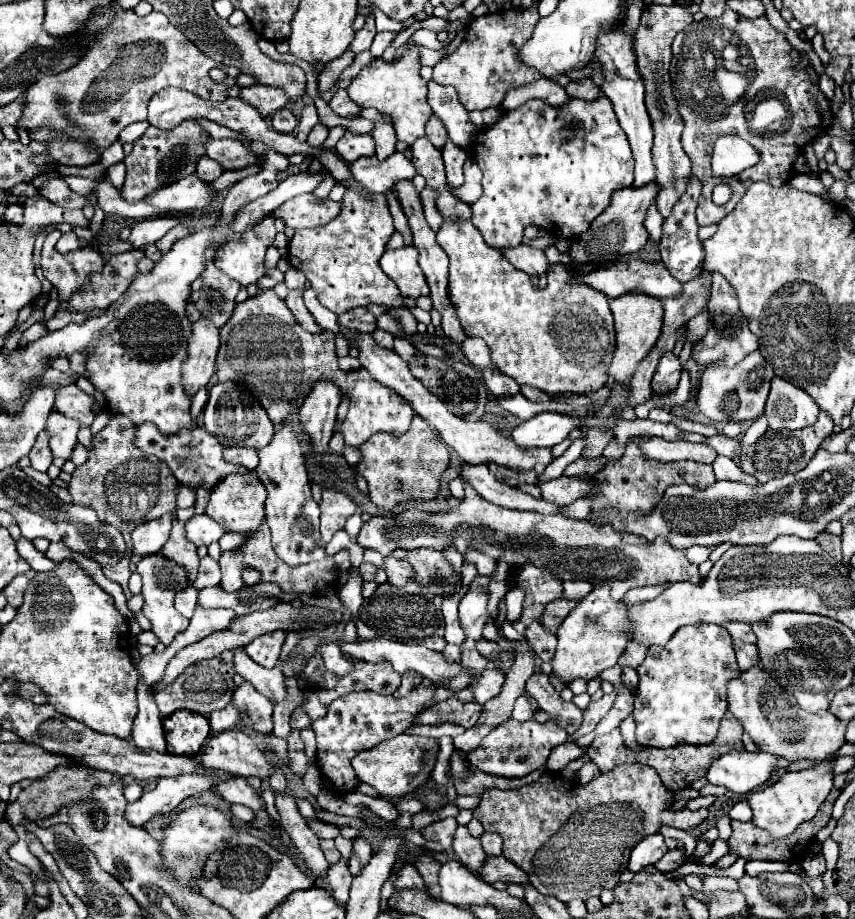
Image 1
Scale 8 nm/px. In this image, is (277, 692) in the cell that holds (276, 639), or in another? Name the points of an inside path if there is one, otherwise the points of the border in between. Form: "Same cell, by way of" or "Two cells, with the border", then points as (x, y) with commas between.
Two cells, with the border (243, 648), (244, 652), (256, 664), (266, 668), (278, 666)

